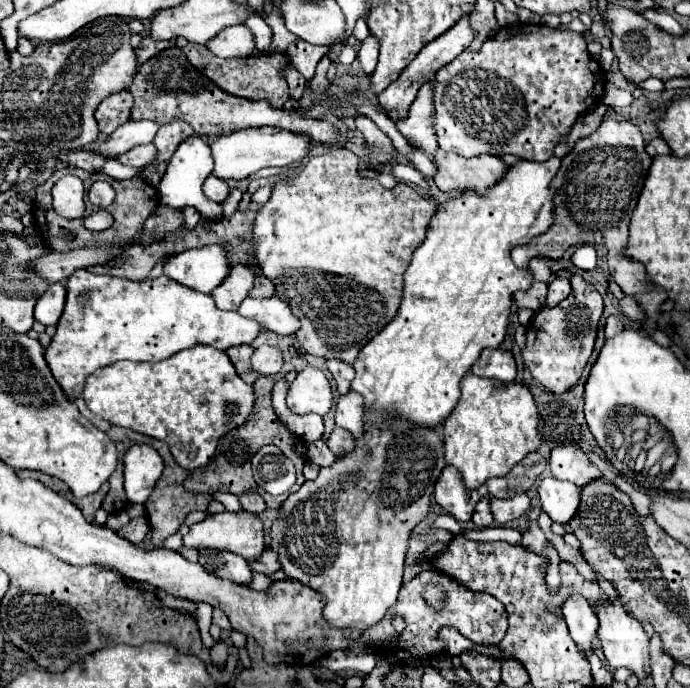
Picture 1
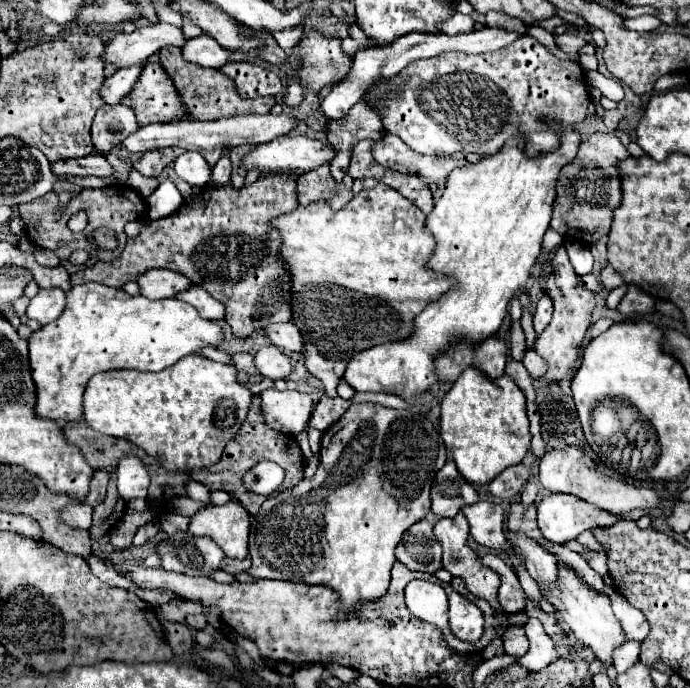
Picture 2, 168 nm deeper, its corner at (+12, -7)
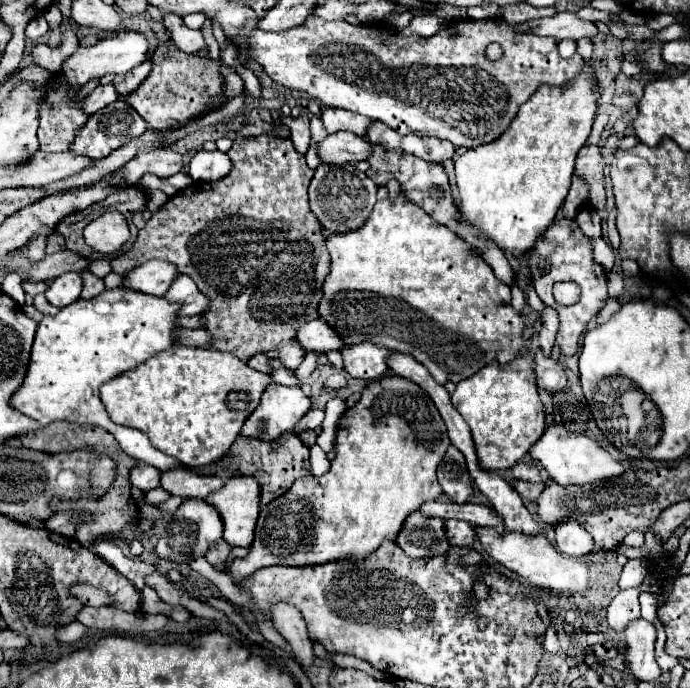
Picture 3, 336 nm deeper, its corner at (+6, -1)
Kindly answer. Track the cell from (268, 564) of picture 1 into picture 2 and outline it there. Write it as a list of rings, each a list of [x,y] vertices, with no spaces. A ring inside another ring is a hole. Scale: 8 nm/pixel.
[[[224,557],[222,569],[228,571],[228,573],[232,573],[232,575],[244,573],[244,571],[250,569],[250,557],[246,557],[246,559],[242,559],[242,561],[240,561],[240,559],[228,559],[228,557]]]

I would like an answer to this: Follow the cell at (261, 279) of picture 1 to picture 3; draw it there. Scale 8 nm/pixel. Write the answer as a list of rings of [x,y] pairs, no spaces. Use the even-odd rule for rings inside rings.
[[[268,135],[236,139],[228,157],[232,157],[234,163],[228,177],[210,185],[194,183],[178,191],[148,219],[132,251],[110,263],[112,271],[120,275],[126,275],[148,259],[174,263],[178,271],[192,277],[198,289],[210,299],[210,307],[202,315],[202,327],[212,335],[210,345],[218,351],[234,353],[248,363],[256,353],[274,351],[284,341],[294,339],[302,323],[318,317],[322,283],[330,273],[330,255],[326,251],[322,225],[308,207],[308,185],[314,171],[306,165],[304,155],[294,149],[290,139]]]

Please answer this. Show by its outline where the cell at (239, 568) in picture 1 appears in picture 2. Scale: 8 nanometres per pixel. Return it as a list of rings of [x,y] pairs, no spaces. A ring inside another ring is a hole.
[[[176,533],[164,539],[158,549],[164,569],[184,575],[212,575],[220,569],[224,551],[208,537],[192,537],[190,533]]]

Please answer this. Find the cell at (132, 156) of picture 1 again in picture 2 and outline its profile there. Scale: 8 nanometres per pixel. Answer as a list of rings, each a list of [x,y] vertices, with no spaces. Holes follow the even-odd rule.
[[[94,153],[82,159],[68,159],[52,163],[52,171],[60,177],[64,175],[96,175],[96,177],[112,177],[114,167],[104,159],[104,155]]]

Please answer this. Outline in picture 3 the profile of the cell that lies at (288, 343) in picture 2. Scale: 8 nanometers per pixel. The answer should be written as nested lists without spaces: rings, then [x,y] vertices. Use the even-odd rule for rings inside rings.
[[[314,319],[314,321],[304,323],[298,329],[296,339],[306,351],[328,353],[332,349],[336,349],[336,351],[342,349],[342,339],[338,339],[338,335],[334,335],[334,329],[328,323],[324,323],[322,319]]]

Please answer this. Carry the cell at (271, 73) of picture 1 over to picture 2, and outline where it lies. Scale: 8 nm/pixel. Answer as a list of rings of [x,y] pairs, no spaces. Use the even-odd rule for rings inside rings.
[[[162,47],[160,49],[160,63],[166,69],[166,73],[170,75],[170,79],[174,81],[178,93],[182,95],[182,101],[188,107],[190,119],[212,121],[212,119],[232,117],[232,115],[252,115],[252,113],[262,115],[262,113],[268,113],[272,109],[272,105],[276,103],[274,97],[244,99],[236,91],[236,85],[228,75],[224,75],[220,69],[208,69],[208,67],[200,67],[196,63],[188,63],[182,57],[180,47]]]

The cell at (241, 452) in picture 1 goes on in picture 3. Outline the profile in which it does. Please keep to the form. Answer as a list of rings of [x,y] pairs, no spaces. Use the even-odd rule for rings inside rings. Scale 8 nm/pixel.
[[[284,433],[284,437],[286,443],[282,443],[278,449],[272,449],[270,443],[260,439],[240,437],[230,449],[232,457],[222,459],[220,465],[230,471],[238,471],[240,475],[254,475],[262,487],[262,503],[270,503],[284,495],[296,479],[310,475],[310,449],[294,433]]]

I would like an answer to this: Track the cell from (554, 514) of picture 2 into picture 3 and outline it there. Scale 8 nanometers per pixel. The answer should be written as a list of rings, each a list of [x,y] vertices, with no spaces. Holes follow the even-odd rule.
[[[566,521],[556,527],[556,549],[570,557],[582,557],[594,551],[594,539],[576,521]]]

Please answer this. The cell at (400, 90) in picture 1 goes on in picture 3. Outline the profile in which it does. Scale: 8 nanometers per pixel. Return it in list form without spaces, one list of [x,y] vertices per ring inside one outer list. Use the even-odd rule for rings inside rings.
[[[326,107],[322,111],[322,121],[328,133],[334,131],[352,131],[356,135],[366,135],[366,129],[370,125],[370,119],[364,115],[358,115],[354,111],[346,111],[346,109],[332,109]]]

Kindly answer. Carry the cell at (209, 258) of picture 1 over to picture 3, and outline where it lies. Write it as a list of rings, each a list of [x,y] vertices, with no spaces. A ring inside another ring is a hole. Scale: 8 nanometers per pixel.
[[[152,259],[138,265],[134,271],[128,271],[124,275],[124,287],[162,297],[172,285],[172,281],[176,279],[176,275],[178,275],[178,269],[172,263]]]

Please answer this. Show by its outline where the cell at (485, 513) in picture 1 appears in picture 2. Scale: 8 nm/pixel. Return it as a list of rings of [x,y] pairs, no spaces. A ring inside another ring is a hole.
[[[458,513],[452,519],[438,519],[434,523],[434,533],[436,533],[436,541],[440,541],[440,547],[442,547],[442,567],[446,571],[450,571],[452,575],[460,575],[460,577],[464,575],[464,579],[468,583],[468,589],[476,597],[488,597],[488,601],[496,603],[498,601],[496,593],[498,593],[498,587],[500,587],[500,579],[498,579],[498,575],[492,569],[484,567],[476,559],[476,555],[472,553],[472,549],[466,545],[466,539],[470,535],[470,525],[468,525],[466,517],[462,513]]]

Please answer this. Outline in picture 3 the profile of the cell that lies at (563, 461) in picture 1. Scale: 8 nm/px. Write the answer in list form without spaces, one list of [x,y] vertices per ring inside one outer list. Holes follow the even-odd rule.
[[[550,425],[546,433],[540,437],[538,443],[532,445],[528,451],[532,459],[540,461],[542,467],[550,473],[550,479],[560,483],[560,485],[582,485],[582,483],[592,483],[592,481],[602,481],[608,477],[618,477],[624,473],[622,463],[618,463],[608,451],[604,451],[594,439],[586,435],[578,435],[568,431],[562,425]]]

